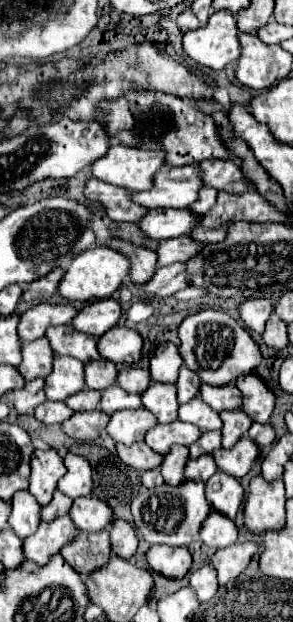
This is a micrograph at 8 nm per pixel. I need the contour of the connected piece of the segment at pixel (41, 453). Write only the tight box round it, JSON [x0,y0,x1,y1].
[29,450,67,506]

